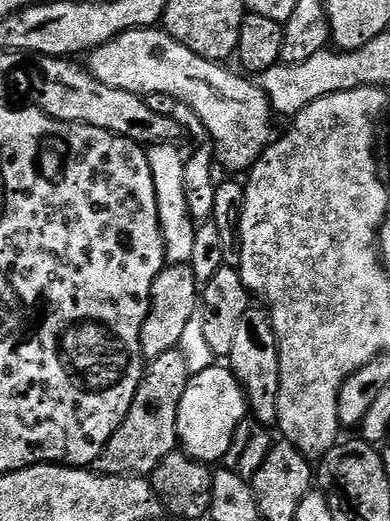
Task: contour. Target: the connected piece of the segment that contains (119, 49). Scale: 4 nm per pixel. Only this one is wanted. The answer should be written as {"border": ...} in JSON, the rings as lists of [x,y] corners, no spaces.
{"border":[[[163,27],[132,29],[118,34],[112,41],[98,46],[90,53],[86,67],[94,78],[98,78],[98,82],[112,86],[114,90],[124,90],[145,98],[153,98],[152,96],[156,95],[169,96],[172,102],[184,104],[190,110],[194,110],[194,114],[202,118],[202,126],[206,126],[208,131],[208,140],[215,148],[215,163],[219,167],[221,164],[222,167],[229,168],[232,171],[229,173],[247,173],[256,165],[256,159],[268,149],[274,139],[272,133],[274,113],[264,89],[235,76],[223,63],[213,62],[194,54],[194,50],[179,44],[169,32],[164,31]]]}

